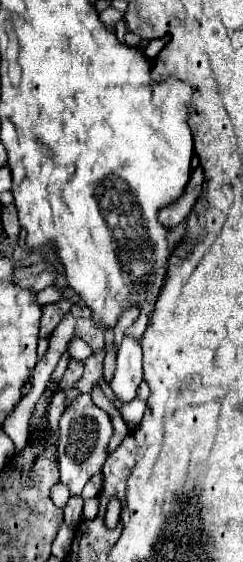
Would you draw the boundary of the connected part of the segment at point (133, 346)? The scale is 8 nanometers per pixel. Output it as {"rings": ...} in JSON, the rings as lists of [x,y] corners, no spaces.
{"rings":[[[125,336],[117,350],[117,370],[111,380],[111,388],[121,402],[129,402],[135,398],[141,380],[141,342],[137,338]]]}

